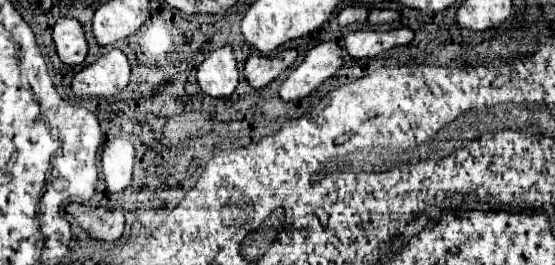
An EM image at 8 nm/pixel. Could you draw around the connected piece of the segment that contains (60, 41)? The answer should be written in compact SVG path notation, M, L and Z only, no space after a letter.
M60 18L58 26L54 26L52 34L56 54L66 66L80 66L86 58L88 44L84 38L84 30L74 18Z

